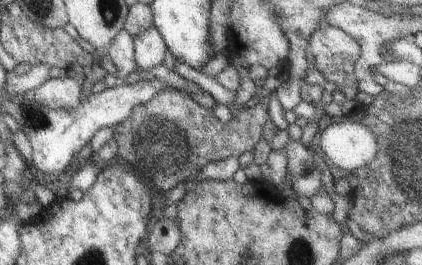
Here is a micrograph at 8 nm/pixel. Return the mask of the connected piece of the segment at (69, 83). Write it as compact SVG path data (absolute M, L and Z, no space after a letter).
M50 78L35 88L35 99L39 106L53 110L69 110L81 106L83 84L77 84L73 78Z

